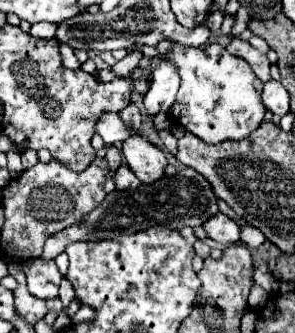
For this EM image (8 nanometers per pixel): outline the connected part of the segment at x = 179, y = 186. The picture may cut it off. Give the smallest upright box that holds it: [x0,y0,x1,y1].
[42,168,218,260]

